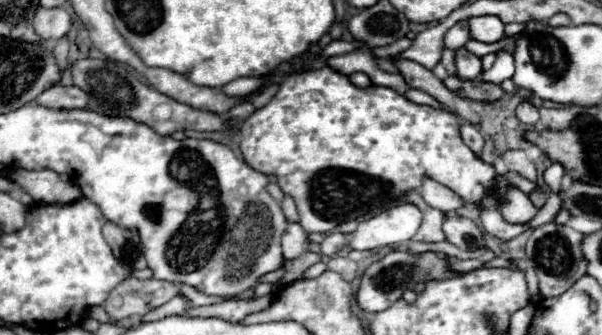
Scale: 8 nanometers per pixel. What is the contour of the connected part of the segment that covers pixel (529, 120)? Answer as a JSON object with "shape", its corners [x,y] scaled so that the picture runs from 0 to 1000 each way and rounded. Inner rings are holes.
{"shape":[[[865,304],[862,316],[859,316],[859,352],[872,370],[872,376],[889,376],[892,364],[895,364],[895,328],[885,316],[885,310],[879,310],[879,304]]]}

